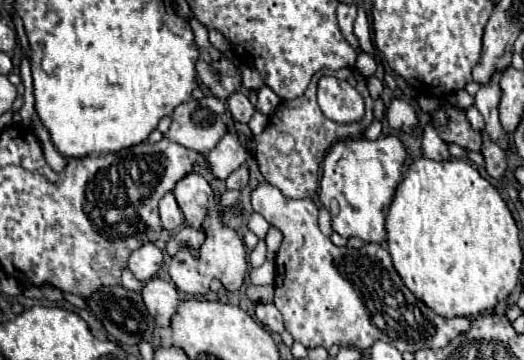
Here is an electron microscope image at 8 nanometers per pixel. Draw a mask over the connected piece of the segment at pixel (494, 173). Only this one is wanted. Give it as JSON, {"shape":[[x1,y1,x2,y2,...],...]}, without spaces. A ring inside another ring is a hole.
{"shape":[[483,135,483,157,485,157,485,167,487,167,487,173,493,177,493,179,501,179,507,171,507,159,505,159,505,153,499,149,497,143,489,141,487,135]]}

